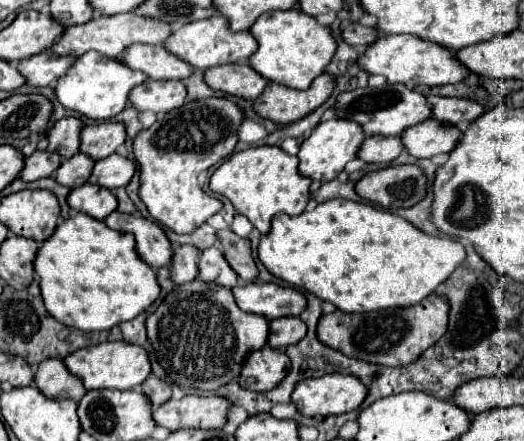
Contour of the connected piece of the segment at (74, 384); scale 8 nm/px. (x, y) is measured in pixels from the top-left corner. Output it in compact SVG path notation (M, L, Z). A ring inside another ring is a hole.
M48 359L38 365L34 377L38 389L50 399L74 399L80 401L84 397L84 385L80 385L80 377L72 377L68 369L64 369L64 361Z

